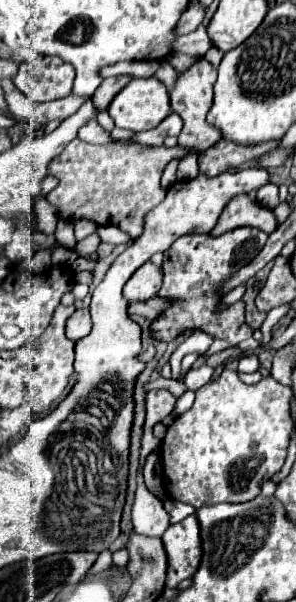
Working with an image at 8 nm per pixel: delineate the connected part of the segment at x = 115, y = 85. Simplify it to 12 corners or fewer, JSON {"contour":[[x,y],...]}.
{"contour":[[130,75],[104,79],[92,95],[98,111],[110,105]]}

